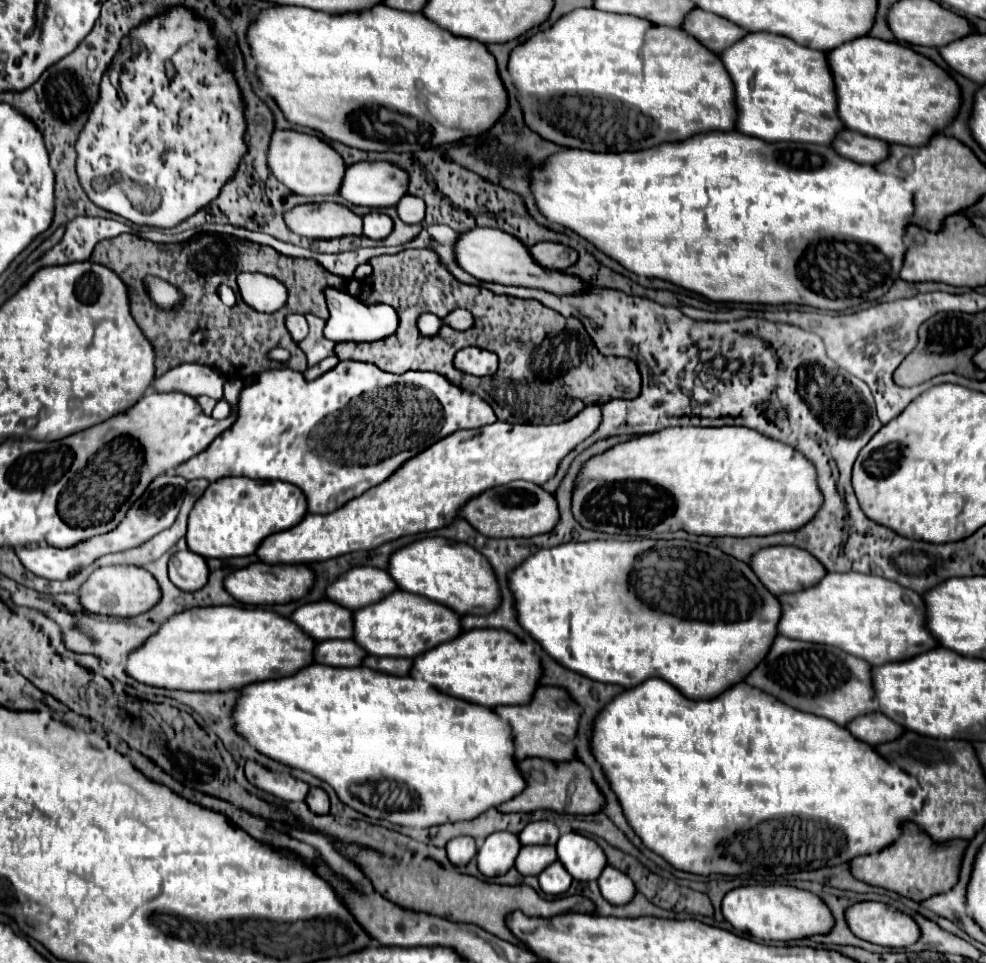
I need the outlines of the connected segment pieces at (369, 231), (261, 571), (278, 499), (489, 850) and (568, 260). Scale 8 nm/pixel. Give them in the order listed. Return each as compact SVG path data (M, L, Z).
M370 212L364 216L364 236L368 236L368 238L382 240L392 232L392 228L394 228L394 222L386 214Z
M256 562L256 564L250 564L250 566L242 568L242 570L236 570L234 574L228 574L224 586L242 604L264 606L264 604L288 604L288 602L300 600L312 590L314 582L316 582L316 574L306 564L268 566L268 564Z
M220 478L196 500L188 518L188 548L204 558L250 556L258 544L274 534L296 526L306 516L302 490L288 482L262 482L252 478Z
M494 832L478 850L478 870L488 878L506 874L514 866L520 848L522 844L516 834Z
M540 242L530 248L532 256L544 264L544 268L558 268L566 270L568 266L574 266L578 262L578 252L572 250L570 246L556 244L556 242Z

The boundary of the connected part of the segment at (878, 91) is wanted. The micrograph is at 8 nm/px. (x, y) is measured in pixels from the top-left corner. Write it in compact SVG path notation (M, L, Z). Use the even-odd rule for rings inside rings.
M864 36L828 52L838 92L838 116L850 130L890 144L924 146L960 112L962 92L956 80L930 58L880 38Z

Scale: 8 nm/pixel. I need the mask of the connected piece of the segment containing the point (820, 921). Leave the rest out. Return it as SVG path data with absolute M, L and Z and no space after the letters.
M740 886L730 890L722 900L724 918L744 934L766 942L788 942L828 934L834 928L834 916L826 902L810 890L794 886Z

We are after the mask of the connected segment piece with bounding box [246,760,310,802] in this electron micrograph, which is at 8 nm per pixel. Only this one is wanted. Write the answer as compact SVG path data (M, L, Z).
M254 760L246 762L246 778L254 786L262 788L264 792L270 792L270 794L274 794L282 800L290 800L290 802L304 800L310 790L310 786L306 782L302 782L290 774L284 774L284 772L268 770Z

